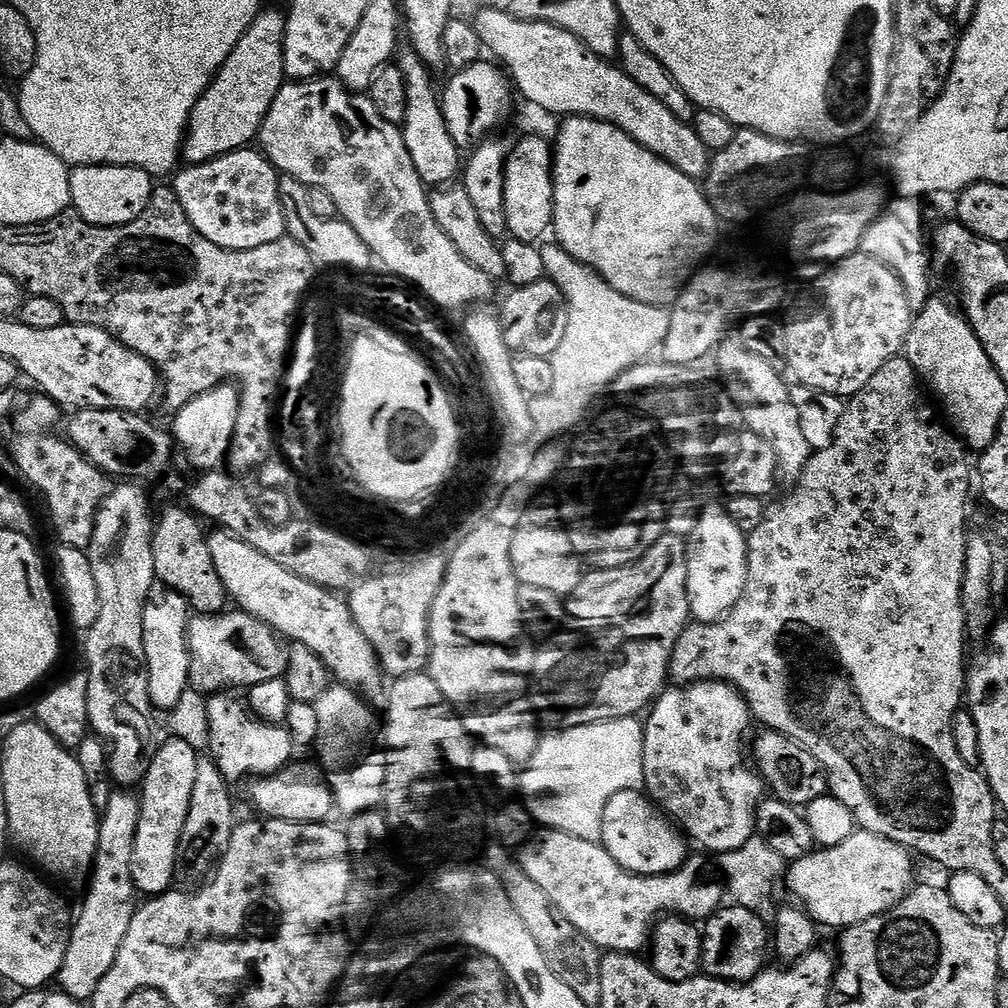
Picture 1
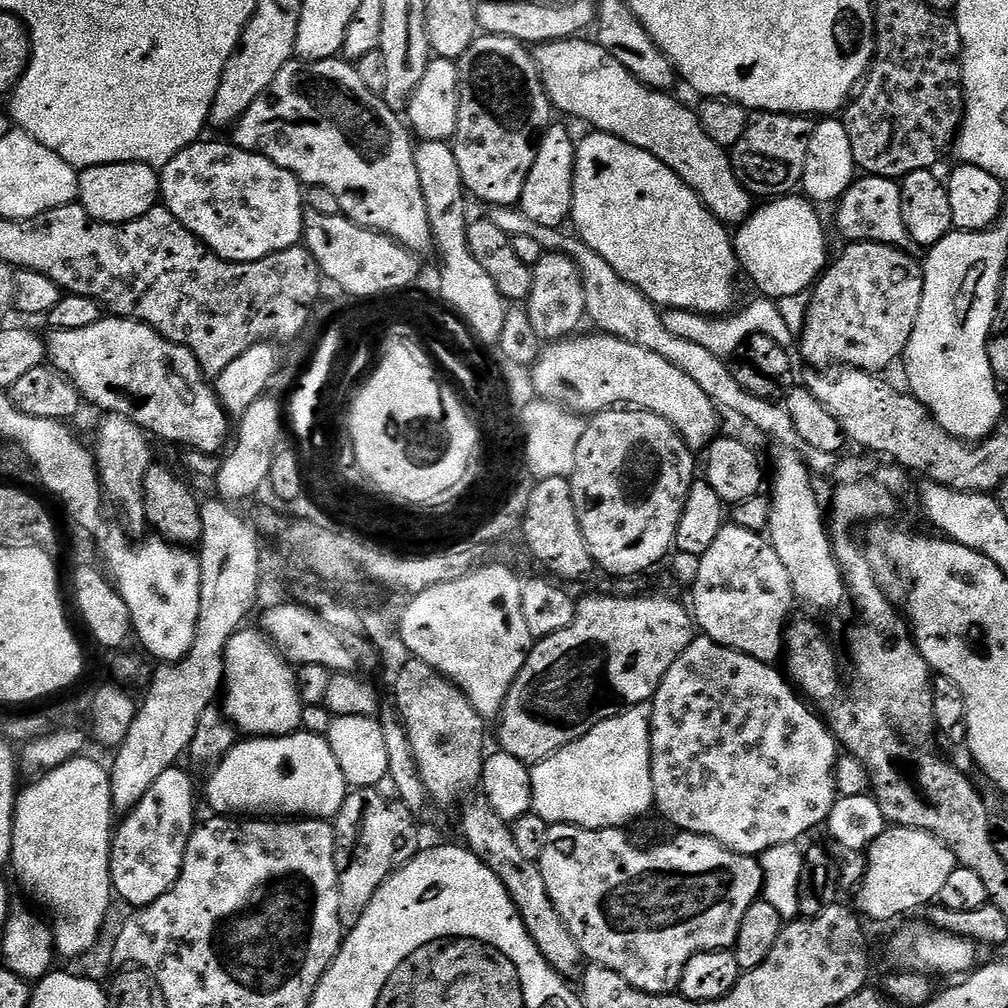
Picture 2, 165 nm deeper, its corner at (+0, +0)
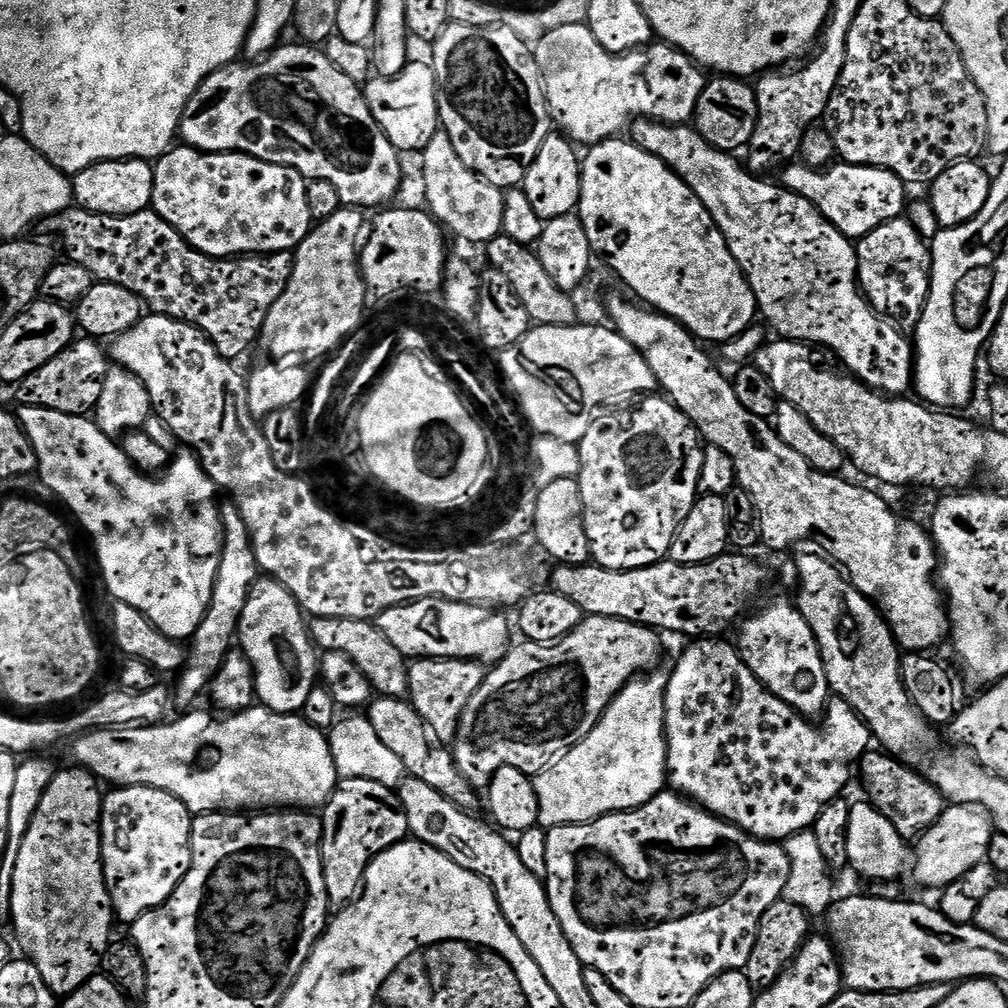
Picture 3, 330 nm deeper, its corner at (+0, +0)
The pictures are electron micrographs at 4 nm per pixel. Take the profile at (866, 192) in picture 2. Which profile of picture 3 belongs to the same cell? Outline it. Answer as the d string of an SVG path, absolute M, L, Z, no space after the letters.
M792 162L783 172L783 187L806 198L806 202L814 205L824 215L824 219L830 221L843 236L847 236L853 242L870 234L870 230L878 230L878 226L891 220L899 220L905 215L906 185L890 170L843 162L814 168L804 162Z

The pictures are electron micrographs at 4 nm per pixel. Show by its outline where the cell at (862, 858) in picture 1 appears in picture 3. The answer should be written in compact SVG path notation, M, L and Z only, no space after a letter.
M966 804L945 807L938 822L934 822L934 826L930 826L930 830L915 841L917 882L924 888L943 890L949 884L963 881L967 872L974 871L979 864L987 861L993 835L992 821L986 812Z

